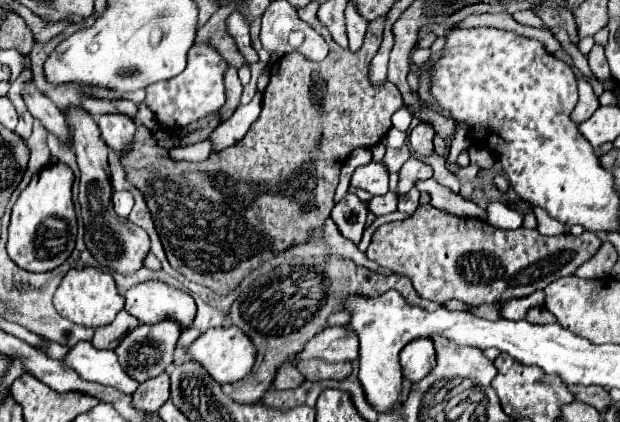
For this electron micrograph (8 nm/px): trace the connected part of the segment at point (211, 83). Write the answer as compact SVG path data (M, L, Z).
M195 43L189 49L189 63L187 63L185 71L169 81L161 81L161 83L147 87L145 105L155 113L157 123L161 127L165 127L169 131L183 129L195 121L205 119L211 113L217 113L223 107L225 71L227 71L227 63L211 43Z

